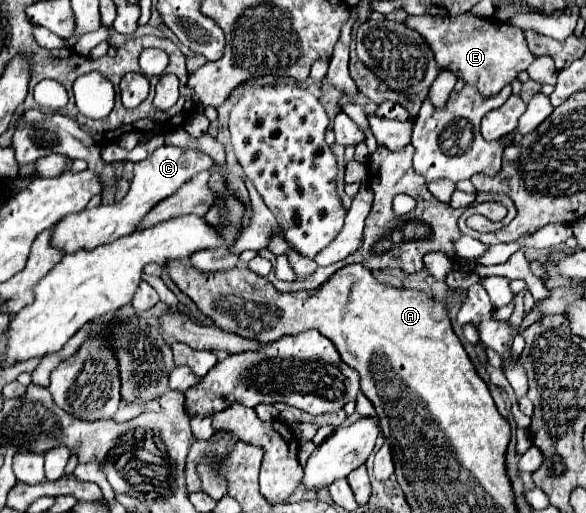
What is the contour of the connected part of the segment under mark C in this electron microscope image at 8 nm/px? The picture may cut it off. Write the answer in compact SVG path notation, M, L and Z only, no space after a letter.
M161 146L147 160L141 160L135 164L135 178L131 182L127 196L121 202L101 204L101 206L91 208L91 210L83 210L83 212L75 212L71 216L65 216L57 224L57 228L51 236L53 238L51 242L55 242L57 248L71 254L71 252L77 252L81 248L91 250L99 244L113 242L119 236L131 234L153 206L157 206L167 196L175 194L195 174L199 174L203 170L211 170L211 168L213 168L213 160L207 154L201 154L197 150L181 150L177 146Z

